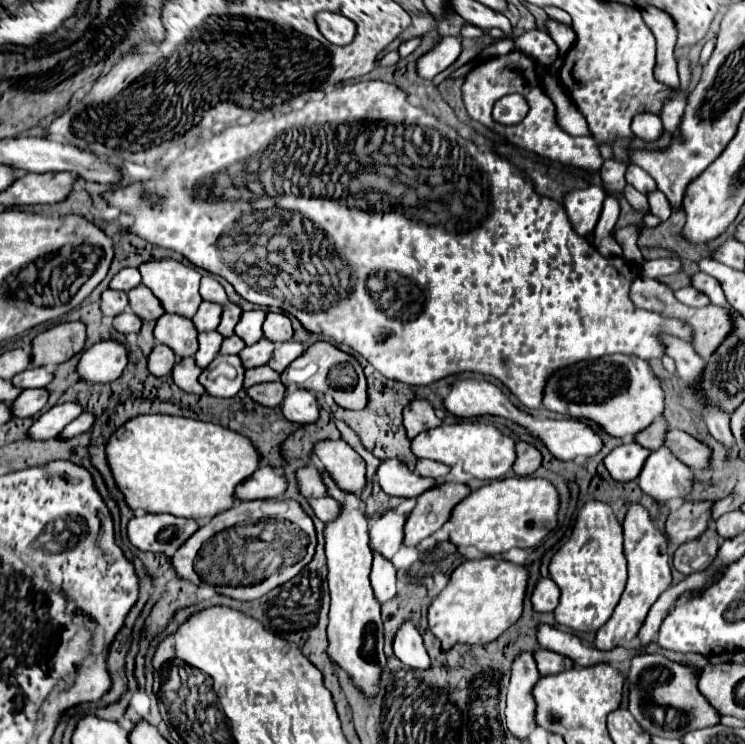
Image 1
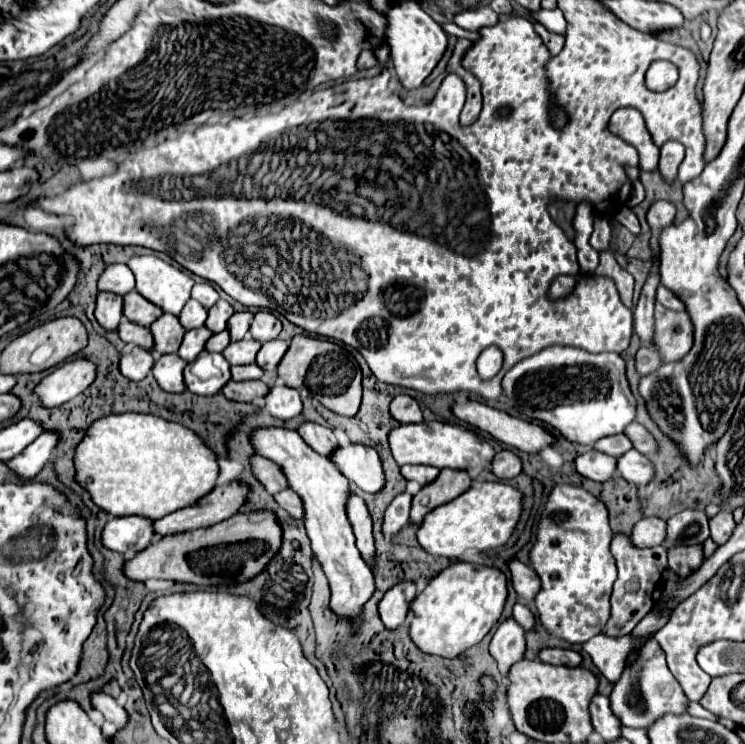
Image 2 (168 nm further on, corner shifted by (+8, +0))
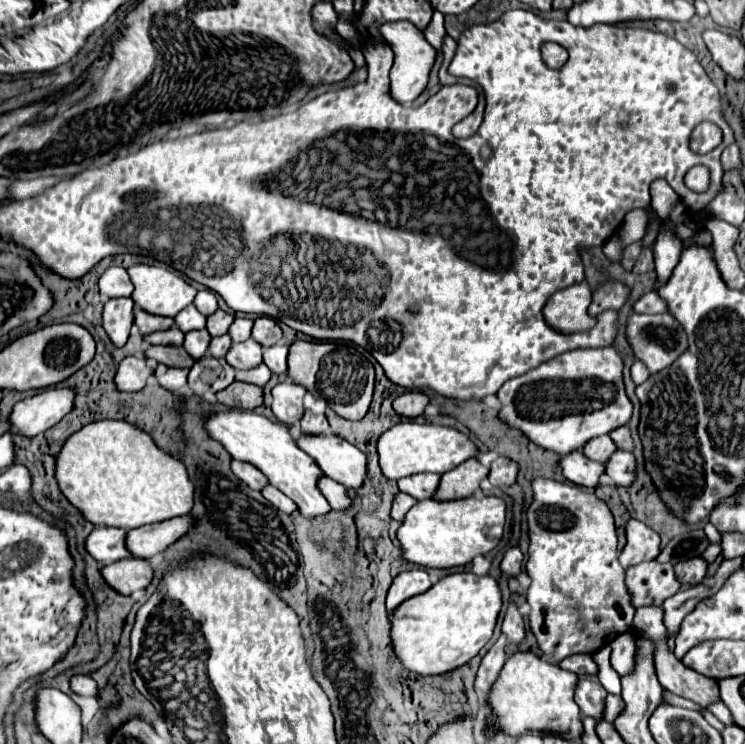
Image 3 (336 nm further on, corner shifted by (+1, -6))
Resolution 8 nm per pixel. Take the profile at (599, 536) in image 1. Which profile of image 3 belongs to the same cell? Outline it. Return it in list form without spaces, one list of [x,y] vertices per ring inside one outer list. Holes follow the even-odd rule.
[[[538,477],[532,481],[532,491],[534,499],[526,509],[530,537],[526,563],[526,573],[530,577],[530,587],[526,593],[526,601],[530,605],[530,629],[536,635],[538,647],[554,663],[576,653],[596,653],[600,647],[612,643],[620,633],[628,631],[634,617],[632,599],[624,583],[626,571],[618,563],[614,517],[602,499],[594,493],[578,489],[576,485]]]

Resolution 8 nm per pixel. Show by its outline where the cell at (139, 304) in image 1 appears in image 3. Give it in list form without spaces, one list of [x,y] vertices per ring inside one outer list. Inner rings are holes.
[[[142,309],[134,311],[134,323],[136,323],[136,327],[140,329],[142,335],[148,335],[148,333],[154,333],[154,331],[166,331],[168,327],[174,327],[172,317],[156,317],[156,315],[150,315]]]

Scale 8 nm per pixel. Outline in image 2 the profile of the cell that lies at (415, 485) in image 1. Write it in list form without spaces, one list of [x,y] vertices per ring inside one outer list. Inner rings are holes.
[[[347,445],[339,447],[331,461],[337,465],[337,469],[351,479],[359,489],[367,493],[377,493],[385,487],[385,473],[381,459],[375,449],[365,445]]]

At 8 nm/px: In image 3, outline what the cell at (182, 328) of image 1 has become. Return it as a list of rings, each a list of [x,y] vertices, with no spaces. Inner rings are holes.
[[[168,329],[168,331],[156,331],[144,337],[148,345],[182,345],[184,343],[184,333],[180,329]]]

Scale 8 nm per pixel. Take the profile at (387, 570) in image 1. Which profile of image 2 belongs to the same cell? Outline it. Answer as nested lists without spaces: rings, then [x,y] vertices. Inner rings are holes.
[[[353,495],[349,497],[349,505],[347,505],[347,515],[349,521],[353,525],[353,533],[357,539],[357,547],[363,555],[363,559],[367,561],[367,567],[371,571],[375,571],[375,541],[373,541],[373,523],[371,523],[371,515],[367,511],[367,505],[363,503],[361,497]]]

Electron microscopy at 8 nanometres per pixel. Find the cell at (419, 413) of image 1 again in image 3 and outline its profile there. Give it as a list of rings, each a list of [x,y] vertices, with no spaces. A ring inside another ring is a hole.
[[[408,391],[394,399],[394,411],[404,417],[418,417],[418,415],[422,415],[428,401],[430,401],[428,395],[420,393],[420,391]]]

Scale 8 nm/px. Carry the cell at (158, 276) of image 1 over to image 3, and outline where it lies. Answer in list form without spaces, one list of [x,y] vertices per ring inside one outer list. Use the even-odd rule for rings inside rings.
[[[132,265],[128,275],[134,285],[132,299],[136,307],[152,315],[176,317],[196,297],[196,289],[164,265]]]

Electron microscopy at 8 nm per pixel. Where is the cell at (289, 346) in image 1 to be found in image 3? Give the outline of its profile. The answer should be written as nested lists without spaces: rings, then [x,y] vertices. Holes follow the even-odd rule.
[[[272,345],[264,349],[264,363],[272,373],[286,373],[286,357],[288,357],[286,345]]]

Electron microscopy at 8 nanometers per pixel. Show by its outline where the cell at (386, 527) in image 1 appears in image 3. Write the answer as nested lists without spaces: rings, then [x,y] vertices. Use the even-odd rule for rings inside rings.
[[[396,493],[394,495],[394,501],[392,501],[392,511],[390,511],[390,517],[396,519],[396,521],[402,521],[404,515],[408,513],[408,509],[416,503],[414,497],[406,495],[406,493]]]

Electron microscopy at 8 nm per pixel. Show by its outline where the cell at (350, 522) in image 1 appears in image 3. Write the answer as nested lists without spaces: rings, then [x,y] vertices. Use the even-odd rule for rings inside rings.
[[[218,411],[212,415],[206,415],[204,427],[210,437],[214,437],[218,443],[224,445],[224,449],[240,461],[248,461],[254,467],[258,467],[270,481],[270,485],[276,485],[284,495],[288,495],[304,517],[316,517],[330,511],[328,501],[324,495],[320,495],[316,481],[322,477],[322,469],[312,461],[310,455],[306,455],[294,441],[294,437],[288,433],[288,427],[282,423],[272,423],[264,415],[258,415],[254,411]]]

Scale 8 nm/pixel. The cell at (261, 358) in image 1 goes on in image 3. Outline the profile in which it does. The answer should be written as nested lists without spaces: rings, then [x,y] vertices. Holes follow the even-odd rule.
[[[254,339],[234,343],[226,355],[226,363],[234,369],[252,369],[262,363],[262,347]]]

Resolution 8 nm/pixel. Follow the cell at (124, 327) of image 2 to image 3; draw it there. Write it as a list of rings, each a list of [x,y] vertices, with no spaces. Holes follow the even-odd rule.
[[[152,345],[146,351],[146,357],[156,359],[158,363],[164,363],[168,367],[192,367],[196,361],[192,355],[184,351],[184,347],[162,347],[162,345]]]

